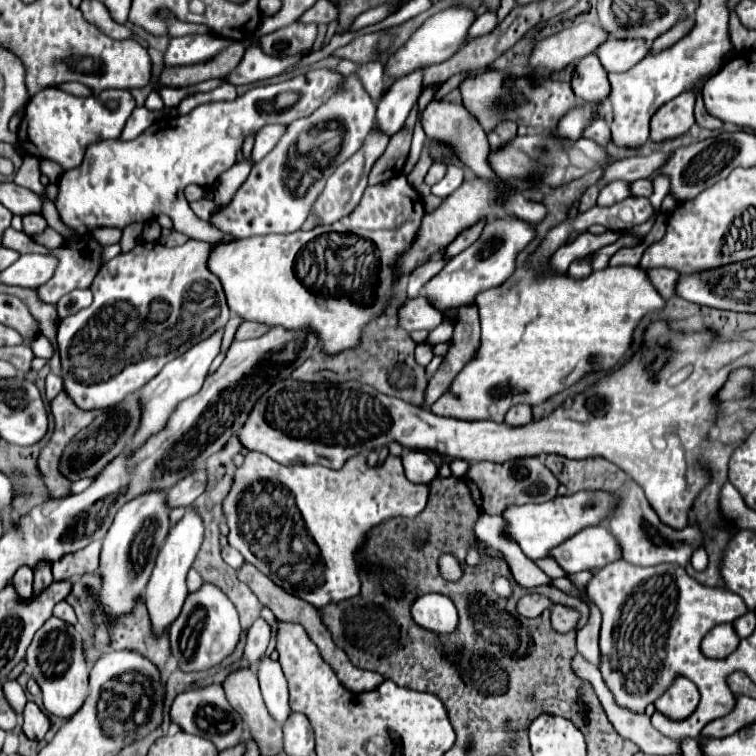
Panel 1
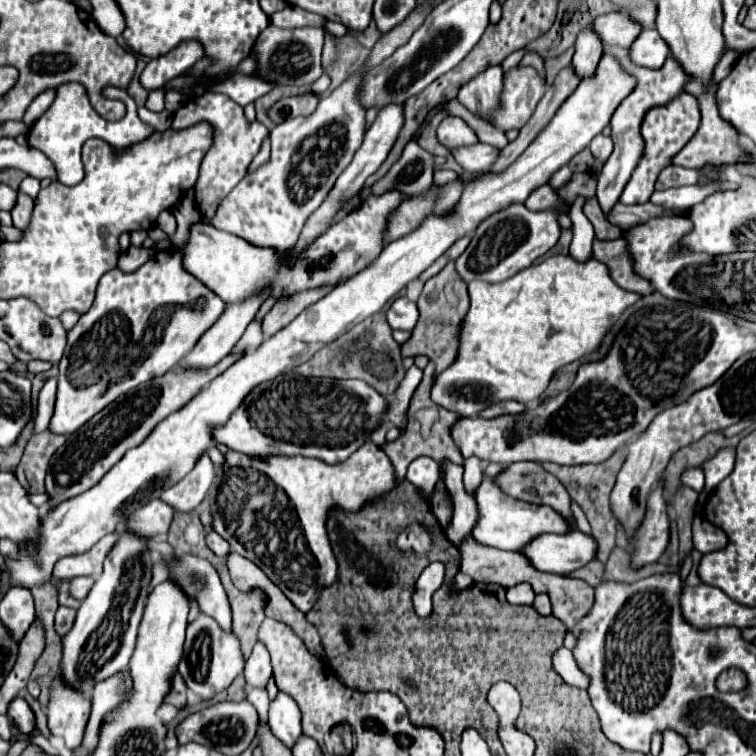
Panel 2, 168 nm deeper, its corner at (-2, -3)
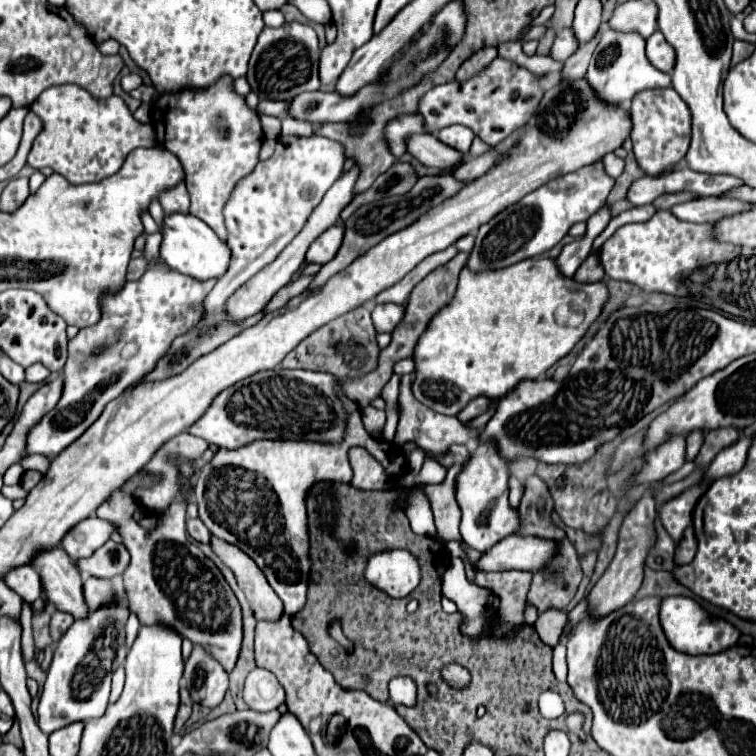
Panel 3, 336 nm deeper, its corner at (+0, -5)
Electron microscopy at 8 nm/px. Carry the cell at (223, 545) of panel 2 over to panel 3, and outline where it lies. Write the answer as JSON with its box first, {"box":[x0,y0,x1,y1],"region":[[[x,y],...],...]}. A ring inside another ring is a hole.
{"box":[187,518,211,544],"region":[[[191,518],[191,520],[187,520],[187,532],[189,532],[189,536],[191,536],[193,540],[203,542],[203,544],[209,544],[211,534],[209,534],[209,530],[205,528],[205,524],[203,524],[199,518]]]}

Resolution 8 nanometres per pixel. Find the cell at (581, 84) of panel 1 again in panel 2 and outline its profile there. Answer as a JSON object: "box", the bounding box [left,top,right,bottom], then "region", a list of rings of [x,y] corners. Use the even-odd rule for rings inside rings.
{"box":[573,28,603,80],"region":[[[589,28],[583,30],[577,36],[577,44],[575,44],[575,54],[573,54],[573,72],[583,80],[583,78],[593,78],[595,70],[597,70],[597,62],[601,60],[603,54],[603,46],[597,38],[597,34],[593,34]]]}

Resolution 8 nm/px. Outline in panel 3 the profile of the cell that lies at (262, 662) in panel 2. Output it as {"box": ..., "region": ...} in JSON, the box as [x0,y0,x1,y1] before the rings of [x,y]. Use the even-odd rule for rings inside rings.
{"box":[245,668,285,712],"region":[[[255,668],[245,682],[245,702],[251,710],[269,712],[277,710],[285,702],[285,690],[277,678],[263,668]]]}

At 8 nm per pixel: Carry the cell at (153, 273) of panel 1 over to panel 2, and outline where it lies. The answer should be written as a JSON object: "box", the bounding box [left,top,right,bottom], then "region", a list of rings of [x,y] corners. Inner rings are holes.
{"box":[49,250,225,434],"region":[[[159,250],[135,272],[123,272],[119,268],[109,270],[99,280],[93,306],[71,330],[67,330],[67,346],[59,362],[59,410],[55,408],[49,428],[55,434],[71,434],[121,394],[127,394],[135,386],[149,382],[149,378],[157,378],[173,370],[223,312],[225,302],[179,264],[179,250]]]}

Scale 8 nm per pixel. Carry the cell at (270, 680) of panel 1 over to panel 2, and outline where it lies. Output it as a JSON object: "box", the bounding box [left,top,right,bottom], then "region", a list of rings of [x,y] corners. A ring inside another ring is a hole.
{"box":[269,692,301,748],"region":[[[277,692],[277,696],[269,704],[269,726],[271,732],[285,742],[289,748],[301,736],[301,712],[297,702],[289,698],[285,692]]]}

